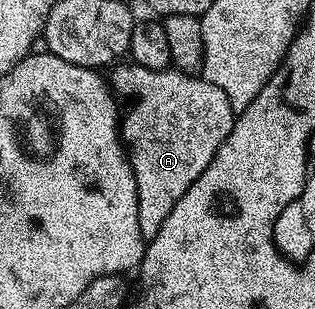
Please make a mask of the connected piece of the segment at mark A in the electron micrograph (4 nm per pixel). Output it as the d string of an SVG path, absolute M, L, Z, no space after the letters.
M132 63L118 64L113 71L107 77L110 86L118 94L133 93L137 100L126 113L124 110L119 136L135 175L139 231L148 239L159 231L163 219L171 215L171 207L187 195L187 187L207 171L211 159L215 159L215 151L231 135L235 111L227 95L201 75L182 73L176 67L148 69Z

